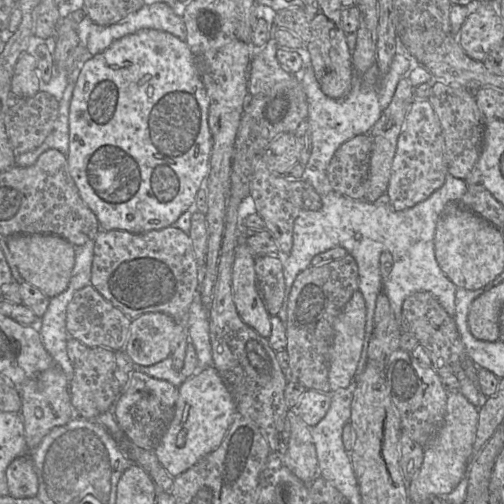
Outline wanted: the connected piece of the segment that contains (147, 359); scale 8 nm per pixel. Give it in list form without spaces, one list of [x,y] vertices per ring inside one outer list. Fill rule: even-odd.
[[[145,313],[131,321],[123,349],[134,365],[151,366],[171,356],[184,328],[170,316]]]

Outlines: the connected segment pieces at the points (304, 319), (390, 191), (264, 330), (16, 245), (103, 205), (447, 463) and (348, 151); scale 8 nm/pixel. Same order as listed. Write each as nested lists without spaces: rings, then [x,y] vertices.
[[[348,253],[338,260],[309,266],[295,278],[287,303],[286,351],[288,368],[283,372],[287,382],[295,382],[306,390],[330,393],[328,380],[334,322],[353,293],[358,290],[358,267]]]
[[[428,99],[414,100],[397,140],[386,191],[387,202],[395,211],[411,208],[438,190],[444,184],[447,174],[439,118]]]
[[[237,243],[232,265],[232,297],[241,320],[268,339],[270,315],[256,284],[255,258],[245,244]]]
[[[20,234],[8,237],[7,245],[25,282],[40,289],[50,299],[67,289],[75,264],[75,246],[69,241],[54,234]]]
[[[142,29],[126,35],[103,52],[89,58],[81,66],[69,108],[69,172],[84,203],[99,221],[99,231],[123,230],[145,233],[172,226],[186,211],[194,212],[196,194],[204,187],[209,172],[212,136],[208,124],[209,99],[201,81],[194,58],[185,41],[155,29]]]
[[[460,392],[447,394],[445,420],[438,434],[424,448],[423,463],[416,476],[407,482],[407,494],[411,502],[421,502],[431,496],[451,493],[467,472],[473,457],[473,443],[478,424],[478,408]]]
[[[369,134],[357,135],[336,150],[327,168],[327,178],[333,191],[352,199],[364,200],[371,150]]]

